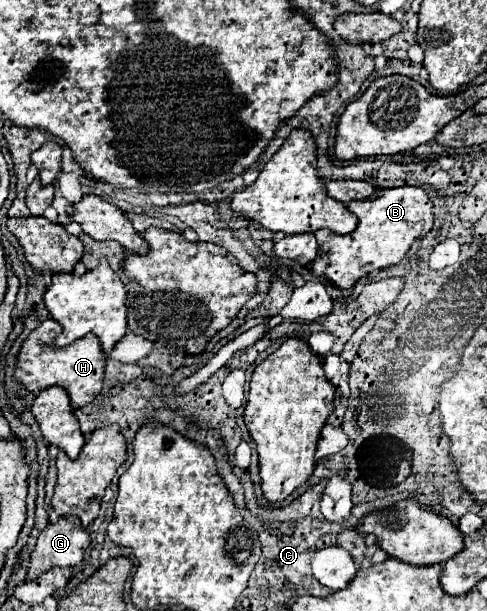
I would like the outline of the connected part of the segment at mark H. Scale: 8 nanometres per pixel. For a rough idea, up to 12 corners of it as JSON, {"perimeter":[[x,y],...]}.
{"perimeter":[[48,318],[26,338],[16,380],[68,392],[72,408],[102,390],[106,354],[92,334],[66,348]]}

